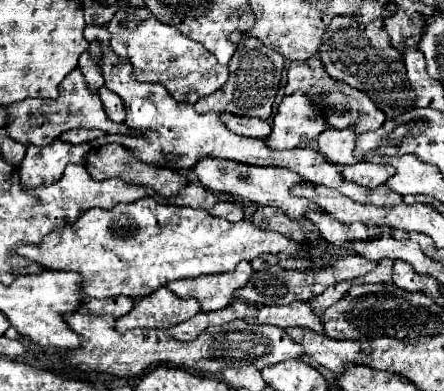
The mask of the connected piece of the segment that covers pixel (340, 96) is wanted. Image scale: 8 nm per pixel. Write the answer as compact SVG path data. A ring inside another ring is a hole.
M310 57L308 61L292 61L290 69L288 69L288 85L286 85L286 95L292 95L296 91L304 91L314 105L318 105L316 109L322 111L320 115L324 117L326 125L332 129L354 129L354 133L364 133L370 129L378 129L386 117L380 109L376 109L376 105L366 97L366 93L352 89L350 85L332 79L330 75L326 75L324 65L318 57Z

